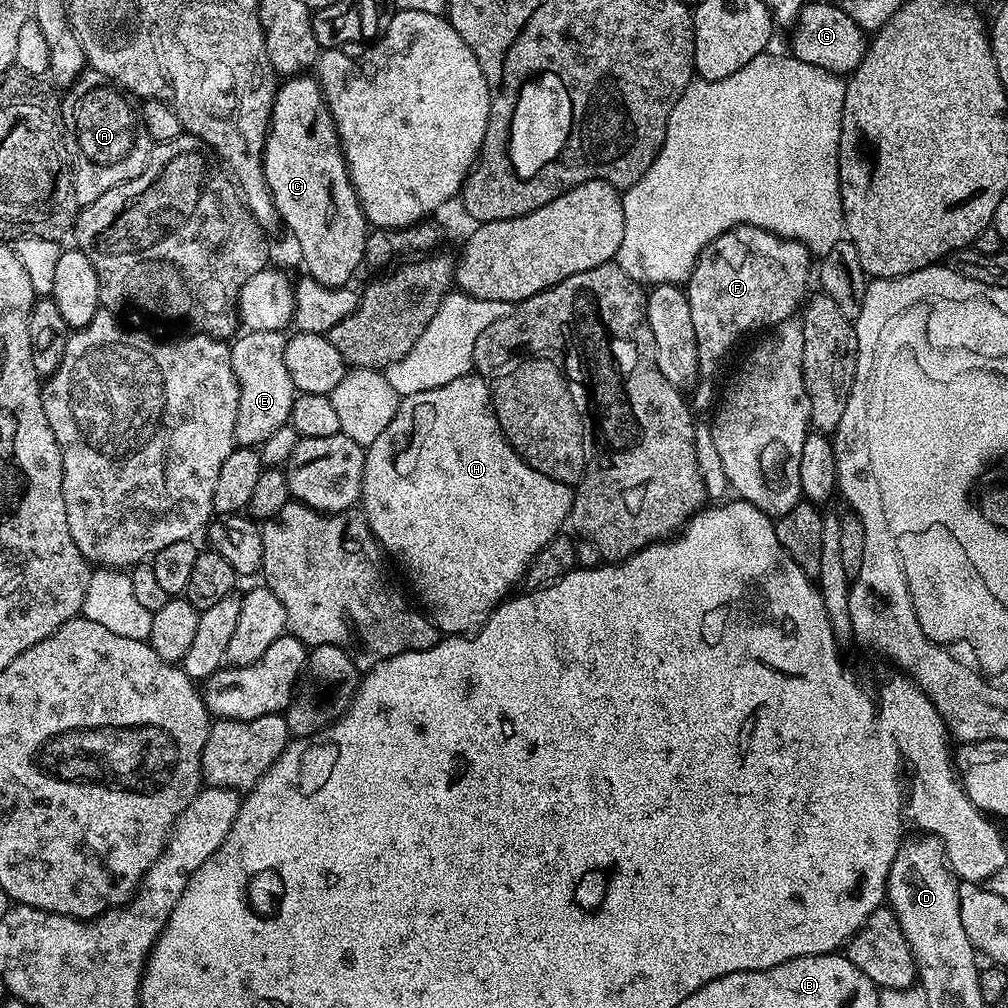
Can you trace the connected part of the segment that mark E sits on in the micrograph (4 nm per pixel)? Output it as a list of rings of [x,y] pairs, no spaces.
[[[248,330],[243,334],[237,335],[228,349],[230,366],[240,391],[236,415],[236,442],[240,446],[263,446],[266,438],[274,434],[274,430],[285,427],[289,421],[292,402],[298,393],[290,382],[290,374],[284,365],[285,333]]]

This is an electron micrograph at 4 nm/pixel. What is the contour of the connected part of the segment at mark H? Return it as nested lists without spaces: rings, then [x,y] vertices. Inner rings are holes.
[[[469,374],[454,378],[454,382],[446,382],[446,386],[438,386],[434,390],[422,390],[418,394],[401,399],[394,418],[390,418],[390,426],[386,426],[386,430],[382,430],[382,434],[378,434],[378,438],[374,438],[374,442],[367,445],[358,504],[368,509],[372,529],[379,533],[380,540],[383,540],[400,561],[403,561],[404,570],[396,570],[396,572],[404,574],[404,580],[408,578],[408,571],[412,572],[412,580],[416,582],[418,596],[420,596],[420,605],[414,610],[417,619],[427,624],[436,636],[449,636],[475,633],[480,625],[486,623],[488,617],[501,607],[503,600],[500,599],[504,595],[507,597],[513,591],[511,588],[519,580],[521,583],[525,579],[527,570],[536,555],[554,537],[561,535],[563,528],[560,527],[563,524],[565,527],[566,521],[572,515],[573,495],[573,489],[569,485],[558,482],[554,478],[546,478],[546,474],[531,468],[514,451],[495,417],[487,383],[477,374]]]

